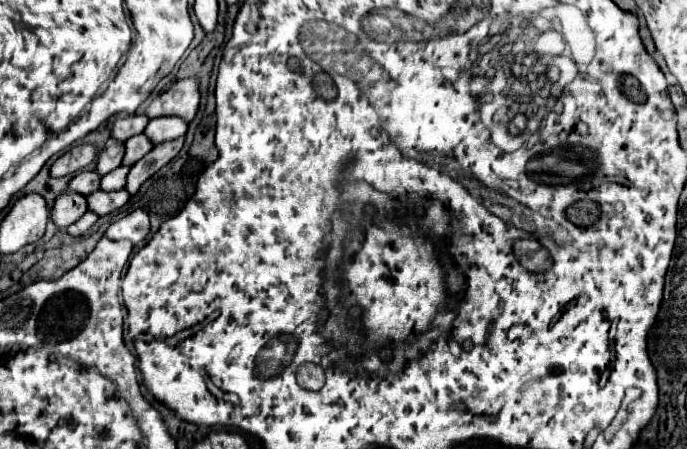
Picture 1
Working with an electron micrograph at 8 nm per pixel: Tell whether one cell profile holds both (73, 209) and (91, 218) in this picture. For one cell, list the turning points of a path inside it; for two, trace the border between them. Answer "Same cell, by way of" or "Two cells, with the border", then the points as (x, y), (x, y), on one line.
Two cells, with the border (64, 232), (89, 210)

